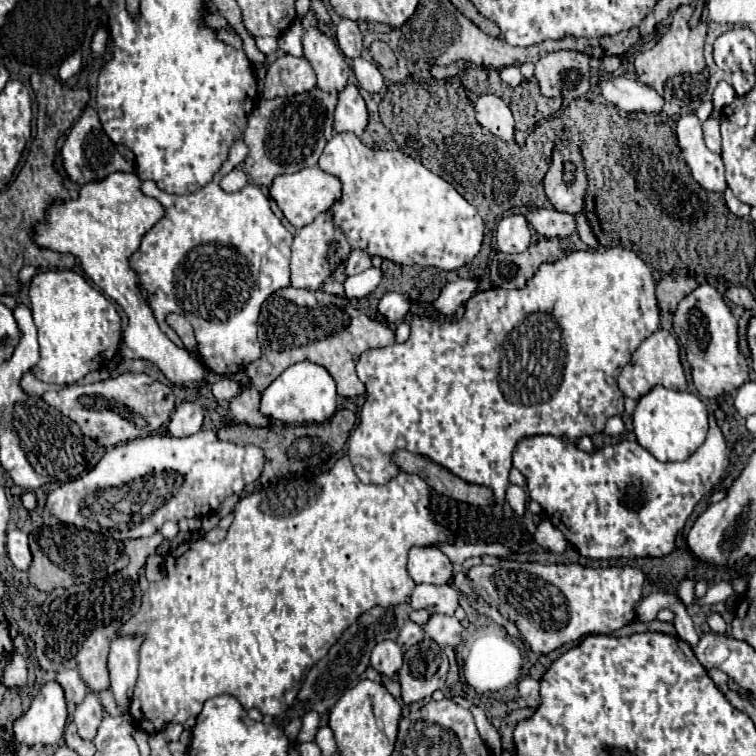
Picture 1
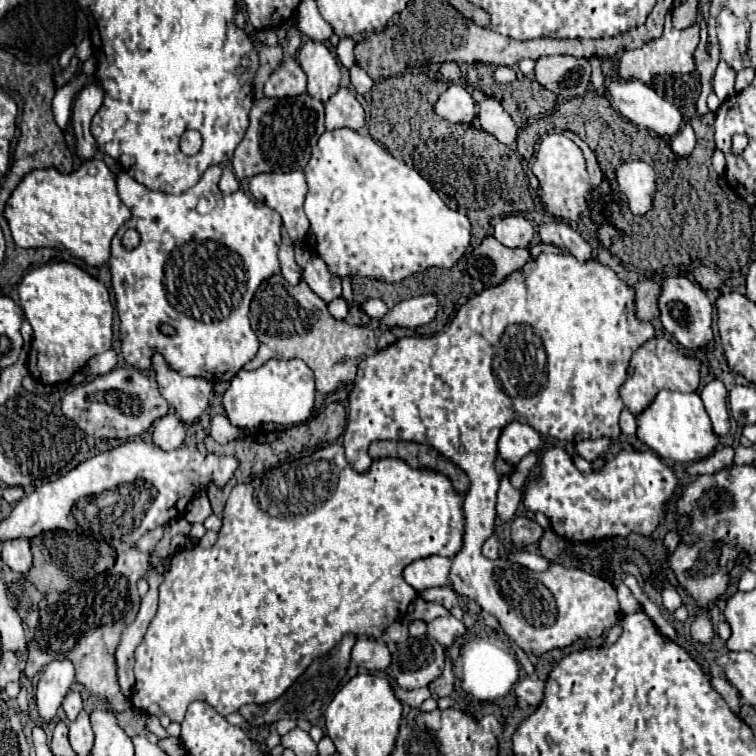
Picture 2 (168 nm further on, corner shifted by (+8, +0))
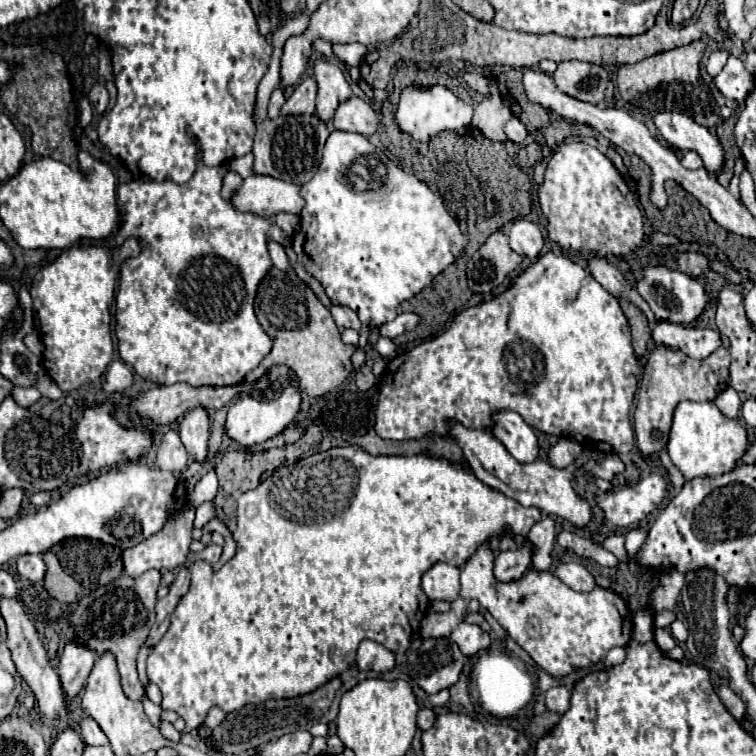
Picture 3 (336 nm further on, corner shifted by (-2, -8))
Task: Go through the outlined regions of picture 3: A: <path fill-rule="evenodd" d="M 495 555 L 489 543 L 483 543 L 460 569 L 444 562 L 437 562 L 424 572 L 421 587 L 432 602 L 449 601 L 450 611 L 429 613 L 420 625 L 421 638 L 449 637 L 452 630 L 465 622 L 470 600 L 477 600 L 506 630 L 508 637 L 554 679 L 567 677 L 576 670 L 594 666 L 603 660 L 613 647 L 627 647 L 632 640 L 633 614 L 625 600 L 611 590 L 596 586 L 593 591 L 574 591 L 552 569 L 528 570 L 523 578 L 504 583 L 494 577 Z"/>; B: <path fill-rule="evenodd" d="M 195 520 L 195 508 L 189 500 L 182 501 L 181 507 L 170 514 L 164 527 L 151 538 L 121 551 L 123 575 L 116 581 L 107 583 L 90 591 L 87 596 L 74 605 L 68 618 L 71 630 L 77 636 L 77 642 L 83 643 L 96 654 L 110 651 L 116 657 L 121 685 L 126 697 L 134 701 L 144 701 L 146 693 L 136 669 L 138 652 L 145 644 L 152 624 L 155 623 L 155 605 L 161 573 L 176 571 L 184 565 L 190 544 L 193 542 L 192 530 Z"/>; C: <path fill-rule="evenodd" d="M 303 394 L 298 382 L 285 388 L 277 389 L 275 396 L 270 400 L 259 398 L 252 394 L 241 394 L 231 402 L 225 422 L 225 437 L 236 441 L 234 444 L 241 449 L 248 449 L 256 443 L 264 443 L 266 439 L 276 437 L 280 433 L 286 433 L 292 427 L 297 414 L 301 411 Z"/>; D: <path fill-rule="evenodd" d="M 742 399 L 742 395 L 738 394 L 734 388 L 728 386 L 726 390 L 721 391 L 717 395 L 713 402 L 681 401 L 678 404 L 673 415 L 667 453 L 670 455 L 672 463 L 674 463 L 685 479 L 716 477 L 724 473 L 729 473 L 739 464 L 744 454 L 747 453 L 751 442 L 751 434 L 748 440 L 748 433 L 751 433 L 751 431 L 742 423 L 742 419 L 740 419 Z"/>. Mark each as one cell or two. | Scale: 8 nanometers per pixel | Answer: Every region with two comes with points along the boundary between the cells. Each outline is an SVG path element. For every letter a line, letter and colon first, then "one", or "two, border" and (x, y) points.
A: two, border (460, 569), (458, 577), (459, 593), (450, 602)
B: two, border (162, 572), (159, 569), (149, 569), (135, 577), (123, 574)
C: one
D: two, border (712, 402), (729, 417), (739, 418)

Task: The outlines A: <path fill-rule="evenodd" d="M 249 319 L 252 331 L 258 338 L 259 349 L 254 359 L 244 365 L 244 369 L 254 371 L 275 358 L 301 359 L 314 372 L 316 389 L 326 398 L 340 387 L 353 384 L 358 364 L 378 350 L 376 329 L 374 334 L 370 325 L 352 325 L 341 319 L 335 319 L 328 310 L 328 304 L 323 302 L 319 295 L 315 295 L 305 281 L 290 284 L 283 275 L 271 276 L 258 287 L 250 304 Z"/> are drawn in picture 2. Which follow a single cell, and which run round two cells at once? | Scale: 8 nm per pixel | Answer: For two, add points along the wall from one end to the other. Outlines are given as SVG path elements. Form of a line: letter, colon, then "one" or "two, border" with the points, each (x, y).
A: one

